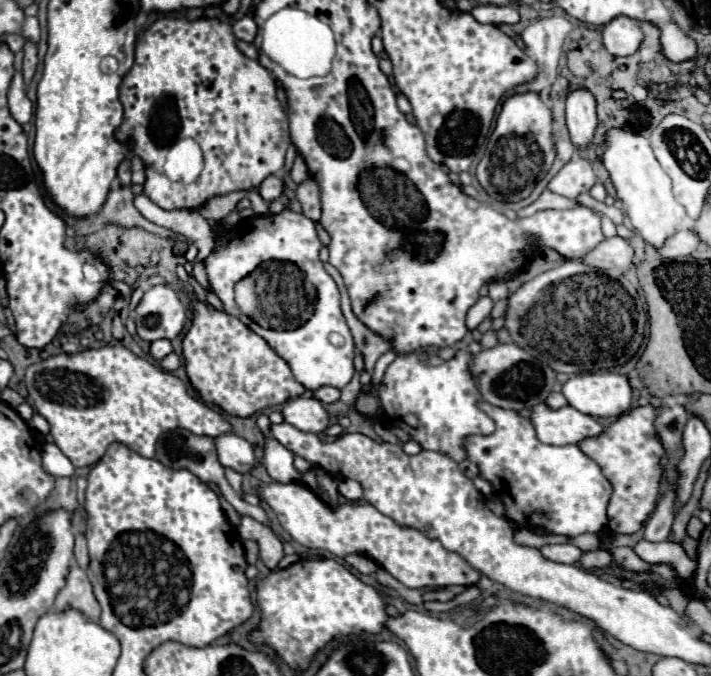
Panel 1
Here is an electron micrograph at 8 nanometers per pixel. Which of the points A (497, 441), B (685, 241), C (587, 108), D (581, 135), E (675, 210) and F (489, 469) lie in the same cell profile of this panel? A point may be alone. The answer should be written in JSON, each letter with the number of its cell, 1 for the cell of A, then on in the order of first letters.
{"A":1,"B":2,"C":3,"D":3,"E":4,"F":1}

